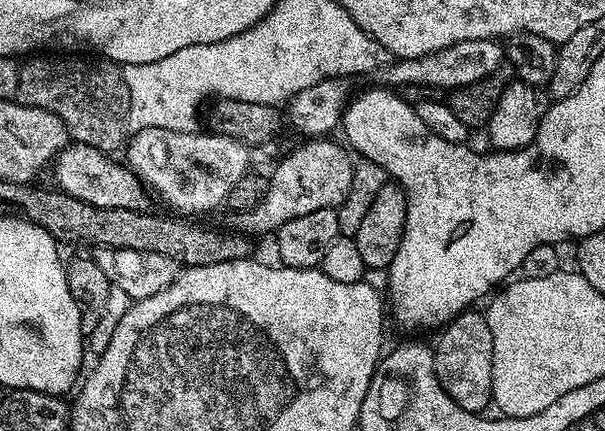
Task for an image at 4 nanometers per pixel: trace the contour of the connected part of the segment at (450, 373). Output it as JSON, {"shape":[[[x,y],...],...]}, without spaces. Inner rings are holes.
{"shape":[[[479,310],[460,312],[452,318],[438,333],[439,341],[434,341],[435,373],[439,384],[461,406],[461,410],[469,410],[480,414],[492,407],[493,401],[493,334],[489,330],[486,315]]]}

